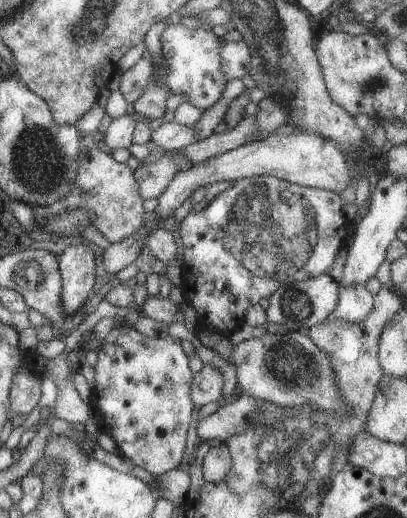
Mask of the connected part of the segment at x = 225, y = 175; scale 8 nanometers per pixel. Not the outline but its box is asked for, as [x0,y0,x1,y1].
[153,133,356,226]

